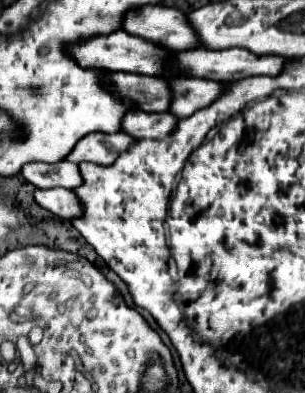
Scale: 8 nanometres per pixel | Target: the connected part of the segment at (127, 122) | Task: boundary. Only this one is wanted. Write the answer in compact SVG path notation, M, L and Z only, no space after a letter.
M129 111L121 121L121 131L133 139L163 139L175 129L177 117L171 113Z

